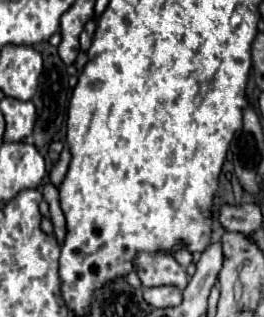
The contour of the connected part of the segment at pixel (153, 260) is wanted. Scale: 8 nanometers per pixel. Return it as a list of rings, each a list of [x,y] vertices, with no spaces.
[[[141,252],[135,256],[133,260],[135,272],[141,278],[141,284],[145,288],[151,286],[167,286],[167,284],[175,284],[181,290],[187,286],[189,278],[185,268],[181,268],[173,256],[167,254],[149,254],[149,252]]]

